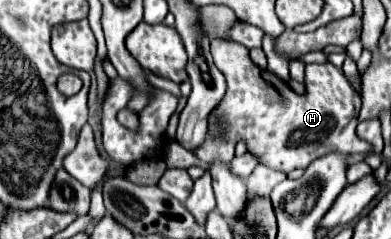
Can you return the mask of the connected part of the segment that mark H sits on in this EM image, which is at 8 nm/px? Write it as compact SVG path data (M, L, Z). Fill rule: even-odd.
M212 40L212 56L216 68L228 82L226 96L214 108L209 117L204 143L194 154L205 163L216 160L231 162L238 142L246 140L248 152L260 158L264 166L290 172L294 168L306 168L316 158L342 152L342 154L366 154L372 146L356 136L358 112L362 106L360 90L344 76L342 68L332 64L306 64L306 94L298 96L286 88L286 84L274 78L268 70L260 70L248 56L248 48L238 42ZM221 130L226 130L225 136Z

